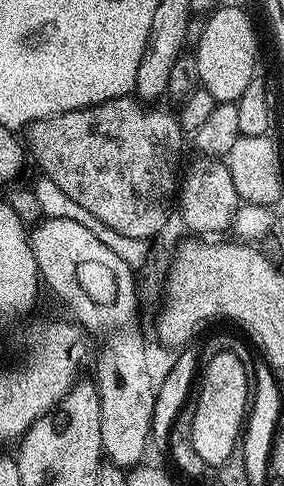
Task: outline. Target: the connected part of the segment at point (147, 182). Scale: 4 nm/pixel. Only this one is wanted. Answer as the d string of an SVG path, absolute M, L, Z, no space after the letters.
M128 96L54 114L52 118L42 118L26 127L25 146L30 157L32 154L36 164L43 169L40 170L42 177L53 180L53 184L57 184L57 188L61 188L69 200L93 212L101 224L109 224L109 228L121 232L121 236L151 240L154 234L162 232L171 210L173 214L177 179L180 177L179 153L183 150L185 139L178 117L167 110L155 109L159 108L144 104L138 97Z

